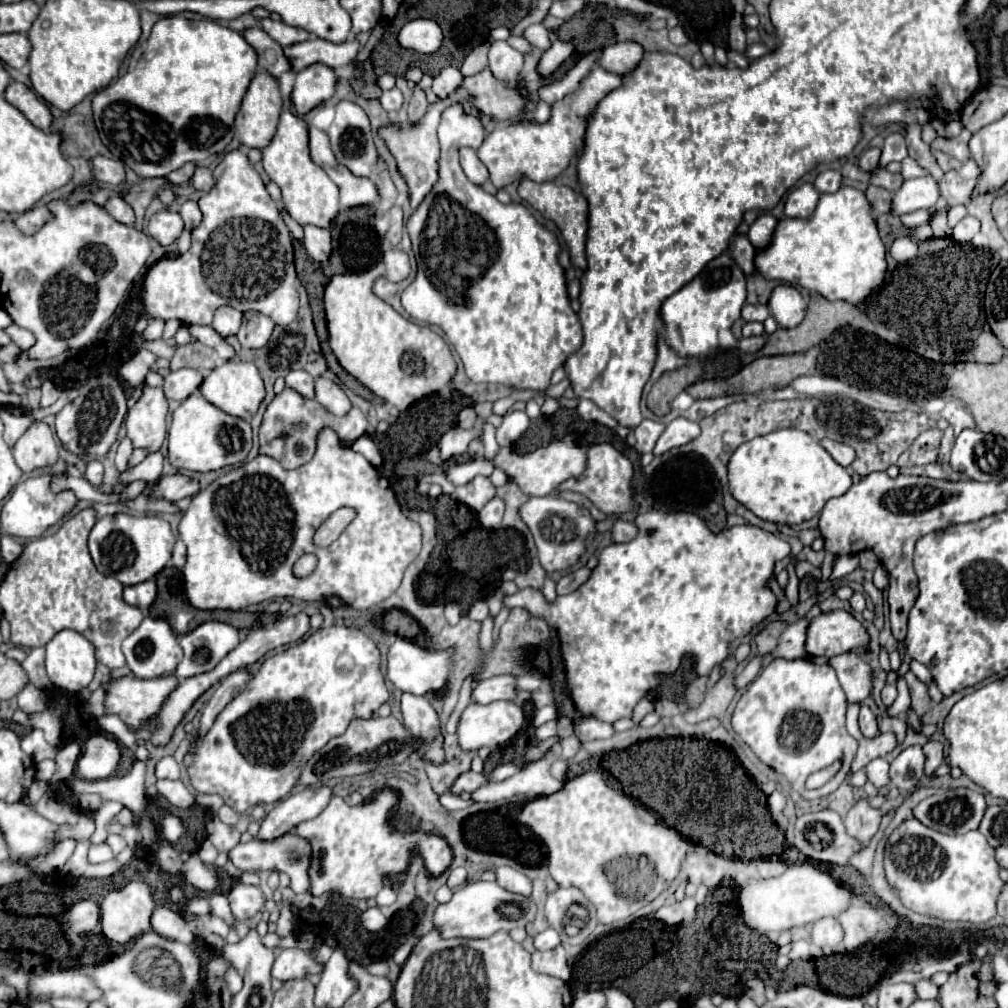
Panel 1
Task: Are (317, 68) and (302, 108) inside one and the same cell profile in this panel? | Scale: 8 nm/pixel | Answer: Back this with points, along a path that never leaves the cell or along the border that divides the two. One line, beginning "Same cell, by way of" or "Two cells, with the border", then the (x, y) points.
Same cell, by way of (321, 92)

